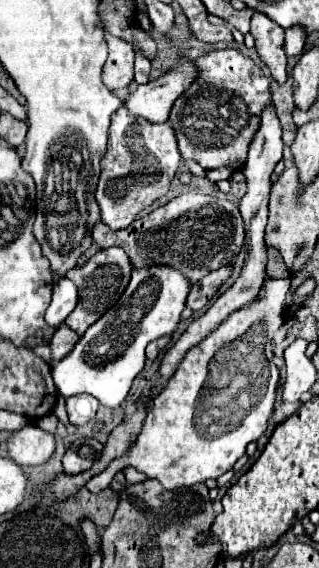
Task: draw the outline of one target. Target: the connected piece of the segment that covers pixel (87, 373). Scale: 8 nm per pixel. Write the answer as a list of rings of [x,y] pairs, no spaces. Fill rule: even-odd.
[[[150,266],[142,270],[132,270],[138,278],[130,278],[128,288],[124,290],[120,302],[108,310],[78,342],[76,350],[68,354],[62,362],[52,368],[52,378],[62,396],[76,396],[76,394],[92,394],[100,400],[100,404],[108,408],[118,408],[136,374],[144,368],[144,348],[162,336],[172,336],[178,330],[180,314],[186,306],[186,296],[190,292],[190,282],[174,268],[166,266]],[[100,336],[112,338],[112,348],[108,352],[120,352],[120,356],[106,360],[102,364],[94,364],[92,344],[98,342]]]

